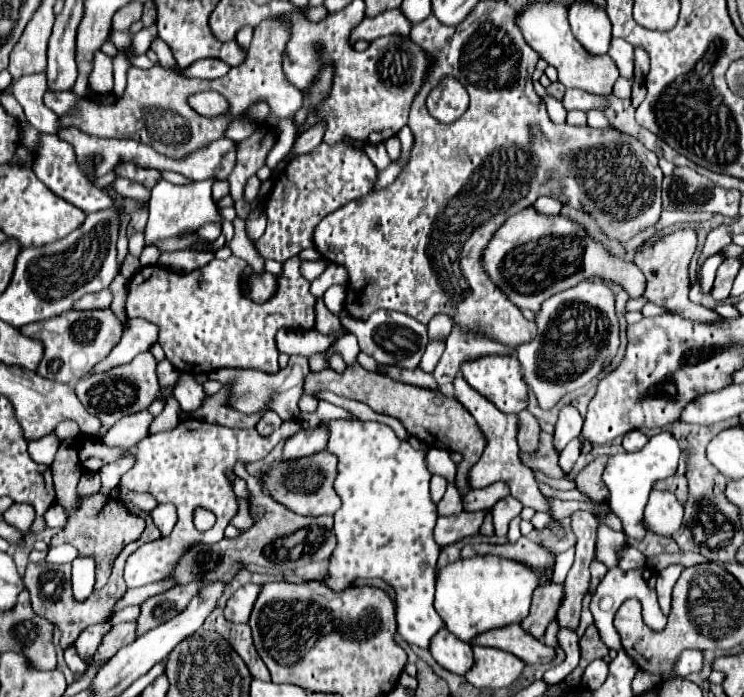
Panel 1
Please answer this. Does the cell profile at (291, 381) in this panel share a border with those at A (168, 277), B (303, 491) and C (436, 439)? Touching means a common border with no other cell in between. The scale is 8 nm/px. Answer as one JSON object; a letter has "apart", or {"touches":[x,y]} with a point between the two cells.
{"A":{"touches":[246,368]},"B":"apart","C":{"touches":[305,382]}}

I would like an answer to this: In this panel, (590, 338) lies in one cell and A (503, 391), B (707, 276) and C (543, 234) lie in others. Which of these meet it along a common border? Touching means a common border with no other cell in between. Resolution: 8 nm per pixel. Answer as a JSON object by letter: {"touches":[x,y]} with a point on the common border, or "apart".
{"A":{"touches":[521,371]},"B":"apart","C":{"touches":[563,290]}}

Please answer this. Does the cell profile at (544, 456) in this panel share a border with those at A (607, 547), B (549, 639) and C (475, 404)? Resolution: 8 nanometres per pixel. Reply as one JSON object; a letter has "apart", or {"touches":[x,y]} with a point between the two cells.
{"A":"apart","B":"apart","C":{"touches":[524,464]}}

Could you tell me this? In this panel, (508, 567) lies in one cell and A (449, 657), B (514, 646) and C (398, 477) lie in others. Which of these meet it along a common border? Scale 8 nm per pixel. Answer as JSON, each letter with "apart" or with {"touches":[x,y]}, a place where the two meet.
{"A":{"touches":[457,636]},"B":{"touches":[495,628]},"C":{"touches":[434,605]}}

